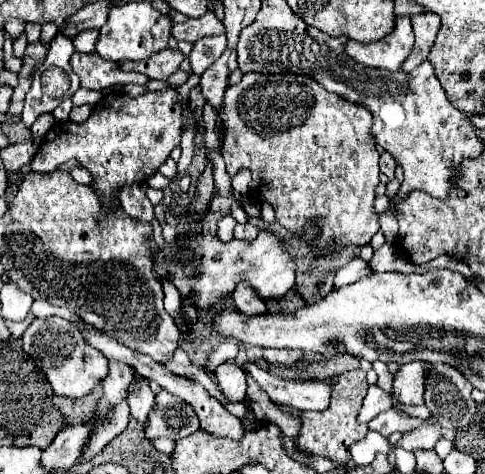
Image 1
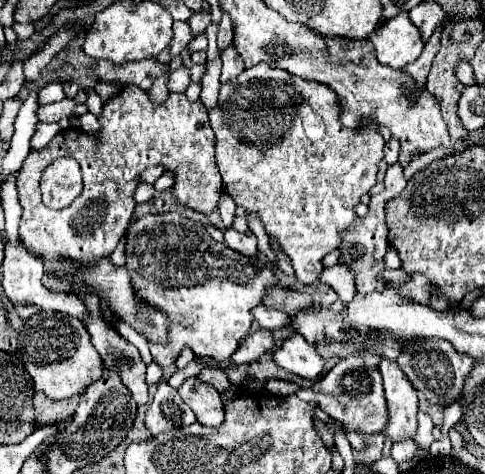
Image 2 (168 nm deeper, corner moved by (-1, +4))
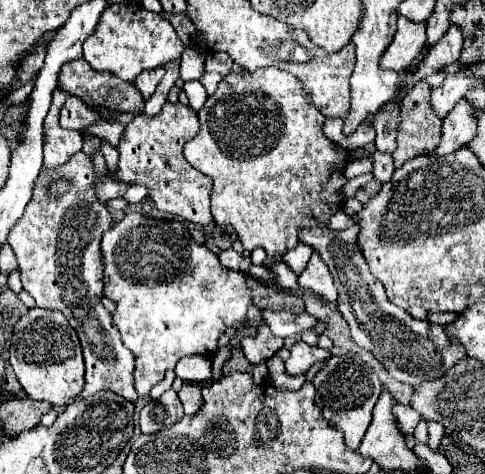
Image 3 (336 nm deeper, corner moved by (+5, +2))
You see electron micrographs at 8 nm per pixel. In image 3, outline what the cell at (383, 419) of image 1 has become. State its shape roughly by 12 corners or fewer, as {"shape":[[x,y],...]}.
{"shape":[[331,356],[315,402],[357,450],[383,390],[361,358]]}

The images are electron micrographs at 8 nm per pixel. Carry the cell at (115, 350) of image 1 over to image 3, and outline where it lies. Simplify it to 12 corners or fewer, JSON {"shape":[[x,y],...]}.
{"shape":[[183,382],[179,400],[187,416],[201,406],[201,388],[193,382]]}

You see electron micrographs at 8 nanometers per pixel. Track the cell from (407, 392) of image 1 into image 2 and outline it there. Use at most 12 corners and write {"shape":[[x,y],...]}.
{"shape":[[383,358],[391,416],[383,434],[411,440],[417,428],[417,392],[397,362]]}

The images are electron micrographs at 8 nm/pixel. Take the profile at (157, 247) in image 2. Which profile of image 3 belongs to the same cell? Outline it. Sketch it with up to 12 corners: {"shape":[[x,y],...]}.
{"shape":[[179,220],[103,234],[139,396],[245,324],[245,274]]}

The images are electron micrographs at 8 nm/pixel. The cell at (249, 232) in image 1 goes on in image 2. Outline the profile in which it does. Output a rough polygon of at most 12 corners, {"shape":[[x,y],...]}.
{"shape":[[225,232],[225,244],[245,256],[257,256],[253,232]]}

